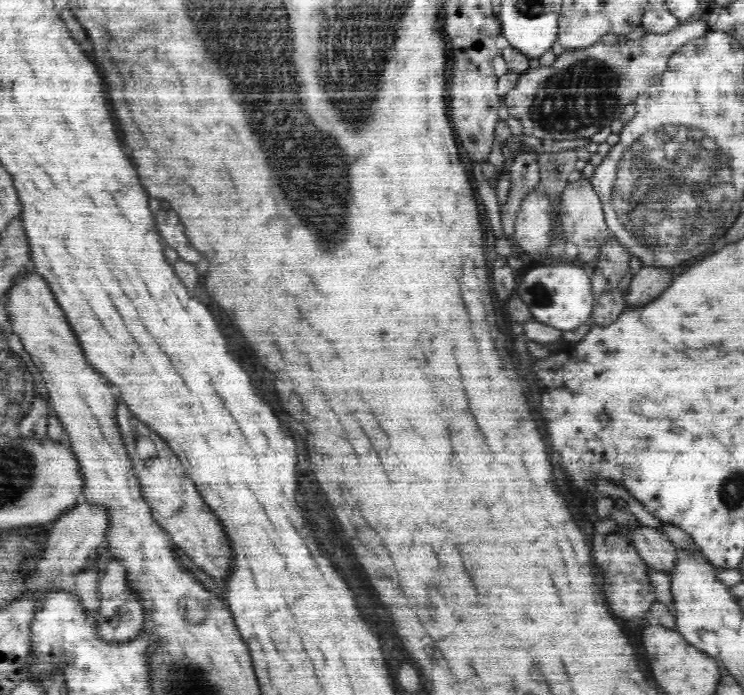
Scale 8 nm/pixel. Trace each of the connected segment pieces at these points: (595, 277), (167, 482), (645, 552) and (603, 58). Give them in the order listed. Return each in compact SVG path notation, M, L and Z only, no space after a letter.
M611 237L602 248L595 263L584 263L578 258L573 264L588 270L588 277L593 281L593 293L595 297L607 292L611 287L620 284L623 276L629 271L628 262L630 254L625 246L622 246L615 238Z
M124 402L118 404L115 424L118 425L121 439L139 480L143 499L153 519L171 536L172 544L190 557L192 563L199 566L206 575L226 585L225 580L230 575L228 572L232 572L234 560L227 534L216 512L205 503L194 481L186 476L181 460L174 456L174 452L170 452L166 442L156 432L150 432L150 428L146 428L146 424L142 424L128 410Z
M640 525L637 529L627 530L627 536L640 553L642 561L649 566L649 570L670 575L677 568L678 549L662 531Z
M705 18L688 20L665 33L646 33L643 37L627 42L606 44L598 41L586 48L566 50L555 58L550 66L530 67L521 73L518 85L510 90L502 100L508 107L510 116L523 124L523 134L536 136L540 140L576 140L591 138L602 127L609 126L621 118L627 104L633 103L640 94L646 93L658 77L667 69L667 61L673 53L684 46L689 40L706 34L709 30Z

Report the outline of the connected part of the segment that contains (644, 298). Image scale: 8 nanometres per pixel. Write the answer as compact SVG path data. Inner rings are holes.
M642 266L633 275L628 291L624 294L626 308L637 307L654 300L654 296L658 296L658 292L662 292L666 284L670 284L672 276L672 270L668 267Z

